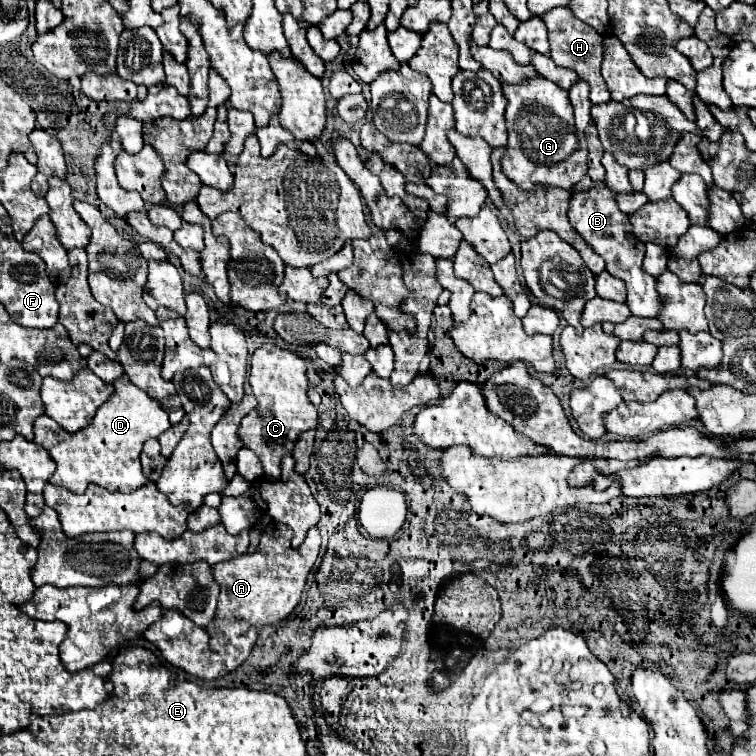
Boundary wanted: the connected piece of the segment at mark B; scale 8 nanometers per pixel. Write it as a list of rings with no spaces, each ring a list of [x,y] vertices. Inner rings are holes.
[[[598,182],[586,192],[574,192],[570,196],[570,206],[568,206],[568,220],[574,226],[574,230],[594,248],[598,256],[604,258],[606,270],[624,280],[626,290],[628,290],[628,300],[626,306],[634,316],[644,316],[652,318],[658,314],[658,296],[654,288],[654,276],[646,274],[642,270],[642,260],[644,260],[644,244],[634,236],[628,216],[624,216],[616,204],[616,194],[604,184]]]

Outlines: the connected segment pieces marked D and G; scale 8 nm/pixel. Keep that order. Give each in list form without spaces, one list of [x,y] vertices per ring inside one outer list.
[[[126,374],[114,380],[112,386],[114,394],[108,398],[108,402],[98,408],[96,416],[86,428],[74,434],[60,428],[46,414],[38,416],[38,420],[34,422],[34,442],[44,446],[50,458],[56,462],[56,470],[50,476],[50,484],[62,486],[74,494],[86,492],[90,484],[98,484],[100,488],[106,488],[110,492],[124,494],[148,484],[140,464],[140,450],[146,440],[158,438],[170,428],[168,414],[154,398],[134,386]]]
[[[538,76],[518,84],[502,82],[502,94],[508,100],[506,128],[508,144],[502,156],[502,172],[520,190],[532,192],[534,188],[564,188],[570,190],[586,176],[586,140],[574,126],[574,112],[568,92]]]

